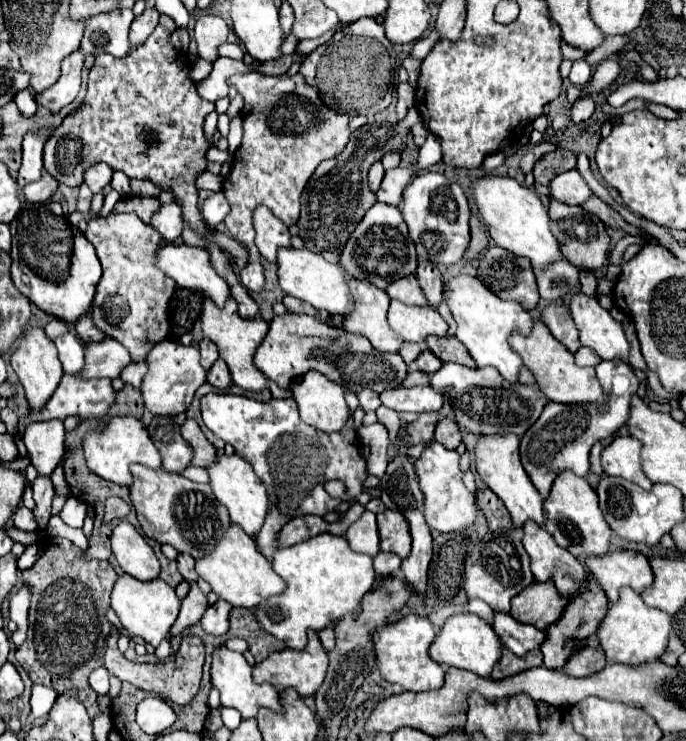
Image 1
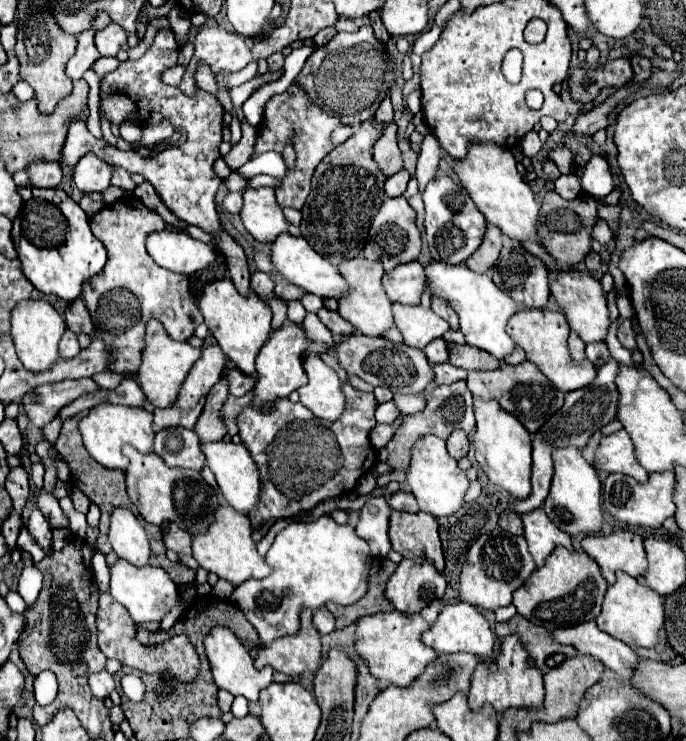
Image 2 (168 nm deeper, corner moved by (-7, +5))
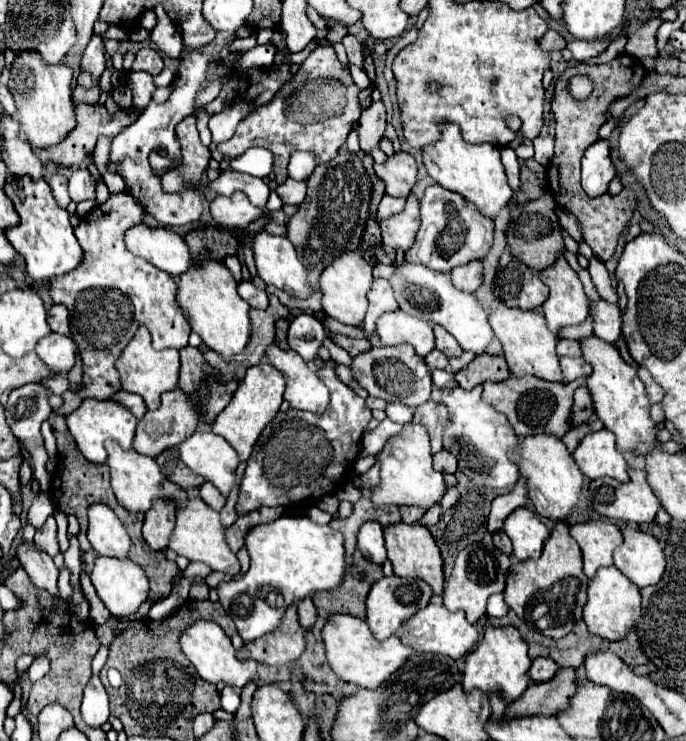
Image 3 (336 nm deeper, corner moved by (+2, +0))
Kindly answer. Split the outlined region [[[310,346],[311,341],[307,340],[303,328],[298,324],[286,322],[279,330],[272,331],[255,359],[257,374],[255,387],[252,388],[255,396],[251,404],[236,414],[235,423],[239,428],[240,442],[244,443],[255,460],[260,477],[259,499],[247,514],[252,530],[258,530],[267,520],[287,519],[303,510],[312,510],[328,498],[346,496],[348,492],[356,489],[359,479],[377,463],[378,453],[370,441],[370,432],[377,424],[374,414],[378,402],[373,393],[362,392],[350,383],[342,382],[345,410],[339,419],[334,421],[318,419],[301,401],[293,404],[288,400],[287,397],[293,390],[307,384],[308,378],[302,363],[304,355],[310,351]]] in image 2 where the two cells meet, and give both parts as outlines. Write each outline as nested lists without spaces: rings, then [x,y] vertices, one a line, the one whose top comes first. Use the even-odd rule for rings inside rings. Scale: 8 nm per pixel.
[[[286,322],[279,330],[272,331],[255,359],[257,374],[255,387],[252,388],[255,396],[248,406],[256,411],[271,411],[275,407],[276,400],[287,398],[293,390],[307,384],[308,378],[302,363],[304,355],[310,351],[310,346],[311,341],[307,340],[303,328],[298,324]]]
[[[342,382],[342,391],[346,400],[345,410],[339,419],[334,421],[318,419],[301,401],[293,404],[288,398],[276,400],[271,411],[256,411],[247,406],[241,413],[236,414],[235,423],[239,428],[240,442],[244,443],[255,460],[260,477],[259,499],[247,514],[252,530],[258,530],[267,520],[287,519],[303,510],[312,510],[328,498],[346,496],[348,492],[356,489],[359,479],[375,467],[378,453],[371,445],[370,432],[377,424],[374,414],[378,402],[373,393],[362,392],[347,382]]]

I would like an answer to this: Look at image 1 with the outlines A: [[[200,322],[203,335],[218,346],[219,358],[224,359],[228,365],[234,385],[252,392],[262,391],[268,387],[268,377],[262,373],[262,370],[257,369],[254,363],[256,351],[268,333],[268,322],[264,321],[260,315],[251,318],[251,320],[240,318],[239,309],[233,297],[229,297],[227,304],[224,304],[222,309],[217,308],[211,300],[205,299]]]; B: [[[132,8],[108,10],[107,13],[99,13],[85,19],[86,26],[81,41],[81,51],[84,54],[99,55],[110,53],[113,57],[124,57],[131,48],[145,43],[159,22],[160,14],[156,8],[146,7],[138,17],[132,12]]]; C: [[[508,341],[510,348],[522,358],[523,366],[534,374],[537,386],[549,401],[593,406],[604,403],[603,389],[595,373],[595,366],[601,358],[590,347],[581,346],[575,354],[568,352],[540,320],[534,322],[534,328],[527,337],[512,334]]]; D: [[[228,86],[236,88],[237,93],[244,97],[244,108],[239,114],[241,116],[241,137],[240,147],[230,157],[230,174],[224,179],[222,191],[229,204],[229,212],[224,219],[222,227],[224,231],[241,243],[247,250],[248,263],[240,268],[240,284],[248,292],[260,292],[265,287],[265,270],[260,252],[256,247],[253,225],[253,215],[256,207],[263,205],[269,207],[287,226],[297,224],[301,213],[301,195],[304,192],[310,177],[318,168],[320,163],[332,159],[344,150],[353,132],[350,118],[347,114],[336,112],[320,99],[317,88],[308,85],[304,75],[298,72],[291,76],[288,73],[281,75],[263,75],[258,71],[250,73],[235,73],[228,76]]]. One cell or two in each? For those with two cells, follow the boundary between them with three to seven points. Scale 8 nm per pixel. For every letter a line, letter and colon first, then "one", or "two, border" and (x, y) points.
A: one
B: two, border (135, 18), (131, 21), (128, 30), (128, 39), (131, 47)
C: two, border (574, 354), (574, 361), (580, 366), (588, 365), (594, 367)
D: one

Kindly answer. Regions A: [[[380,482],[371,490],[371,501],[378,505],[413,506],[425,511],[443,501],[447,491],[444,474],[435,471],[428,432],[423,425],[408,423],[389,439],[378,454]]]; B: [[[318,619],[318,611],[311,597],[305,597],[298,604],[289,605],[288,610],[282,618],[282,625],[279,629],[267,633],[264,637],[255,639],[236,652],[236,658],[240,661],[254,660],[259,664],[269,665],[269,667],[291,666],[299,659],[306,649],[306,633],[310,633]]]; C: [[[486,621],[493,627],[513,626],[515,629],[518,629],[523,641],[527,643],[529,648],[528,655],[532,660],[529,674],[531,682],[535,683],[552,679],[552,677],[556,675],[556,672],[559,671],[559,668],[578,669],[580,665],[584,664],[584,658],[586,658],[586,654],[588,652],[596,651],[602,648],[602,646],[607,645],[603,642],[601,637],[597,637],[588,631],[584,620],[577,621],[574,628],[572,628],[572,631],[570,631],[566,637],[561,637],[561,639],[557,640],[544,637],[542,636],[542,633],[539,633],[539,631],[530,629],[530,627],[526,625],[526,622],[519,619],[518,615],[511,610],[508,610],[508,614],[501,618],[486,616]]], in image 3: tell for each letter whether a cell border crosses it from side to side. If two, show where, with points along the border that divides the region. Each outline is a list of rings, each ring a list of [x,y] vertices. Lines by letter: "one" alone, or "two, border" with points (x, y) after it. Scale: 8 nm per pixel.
A: one
B: two, border (297, 604), (296, 613), (298, 621), (306, 632)
C: two, border (532, 660), (536, 656), (545, 656), (552, 659), (559, 667)

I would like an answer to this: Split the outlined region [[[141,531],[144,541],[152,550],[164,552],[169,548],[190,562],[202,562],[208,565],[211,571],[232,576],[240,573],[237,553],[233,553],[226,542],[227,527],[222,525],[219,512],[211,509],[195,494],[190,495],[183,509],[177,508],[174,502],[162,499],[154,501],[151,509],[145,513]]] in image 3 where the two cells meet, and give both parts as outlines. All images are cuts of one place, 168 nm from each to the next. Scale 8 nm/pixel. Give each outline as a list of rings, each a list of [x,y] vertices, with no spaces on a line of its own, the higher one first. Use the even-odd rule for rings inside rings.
[[[195,494],[190,495],[189,501],[183,509],[177,508],[175,529],[169,539],[168,548],[178,556],[183,555],[190,562],[202,562],[208,565],[211,571],[219,571],[226,575],[240,573],[240,563],[226,542],[227,527],[220,521],[220,514],[211,509]]]
[[[160,499],[154,501],[151,509],[145,513],[141,531],[150,549],[164,552],[168,548],[170,536],[175,529],[176,510],[174,502]]]

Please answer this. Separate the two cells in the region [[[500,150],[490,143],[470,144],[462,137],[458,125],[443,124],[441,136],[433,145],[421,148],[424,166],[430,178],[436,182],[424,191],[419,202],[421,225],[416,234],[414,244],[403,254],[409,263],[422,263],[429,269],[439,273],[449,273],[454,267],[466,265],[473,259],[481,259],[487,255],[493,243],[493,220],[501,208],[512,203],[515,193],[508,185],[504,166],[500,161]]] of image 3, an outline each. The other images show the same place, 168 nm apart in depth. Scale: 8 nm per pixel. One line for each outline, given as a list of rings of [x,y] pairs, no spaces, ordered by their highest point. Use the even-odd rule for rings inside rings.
[[[443,124],[441,136],[433,145],[421,148],[424,166],[430,178],[450,192],[458,193],[475,205],[479,213],[492,220],[501,208],[512,203],[515,193],[508,185],[500,150],[490,143],[470,144],[462,137],[458,125]]]
[[[431,184],[425,189],[419,202],[421,225],[414,244],[403,254],[409,263],[422,263],[439,273],[449,273],[454,267],[466,265],[473,259],[487,255],[493,243],[494,222],[484,217],[475,205],[458,193],[444,189],[440,184]]]

